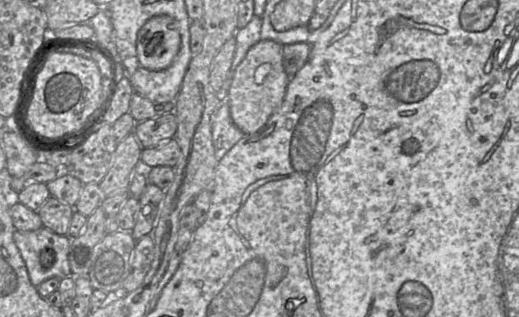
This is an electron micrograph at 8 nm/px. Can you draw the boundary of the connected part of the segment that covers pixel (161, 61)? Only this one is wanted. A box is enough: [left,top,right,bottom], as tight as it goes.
[137,16,180,70]

